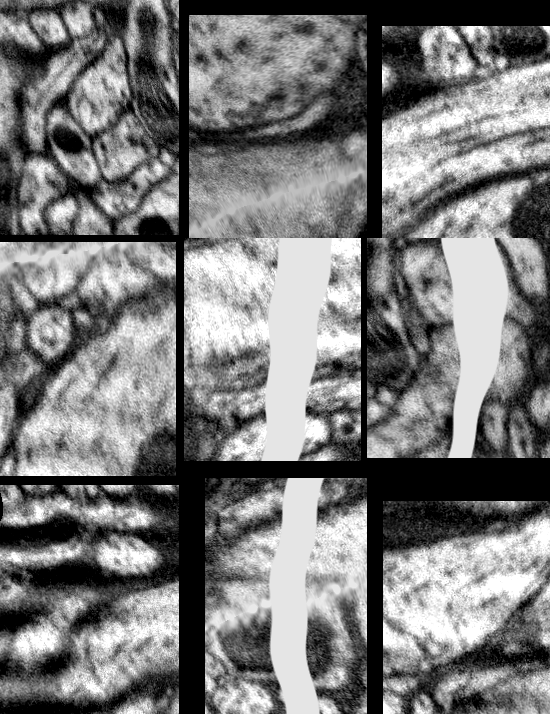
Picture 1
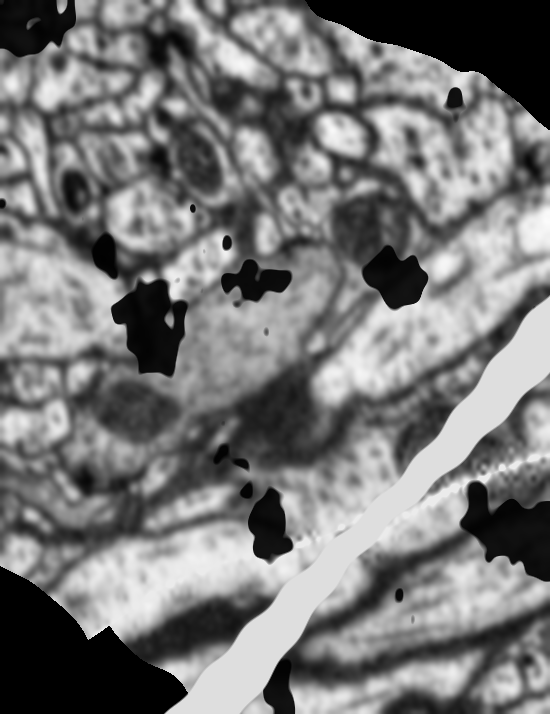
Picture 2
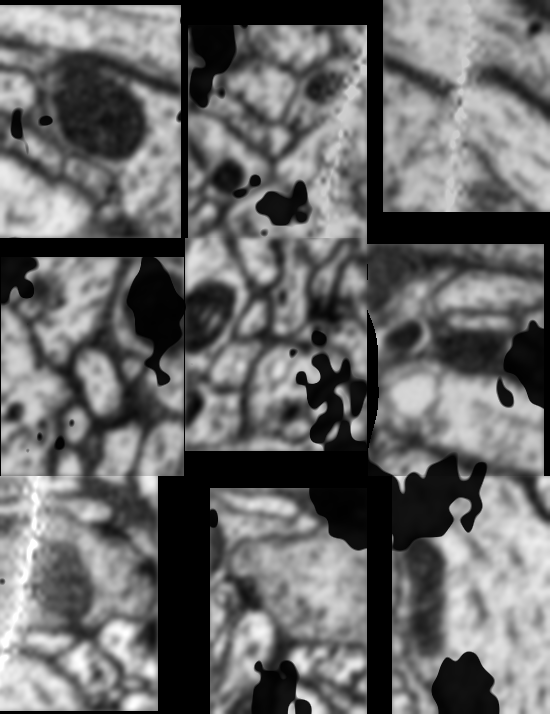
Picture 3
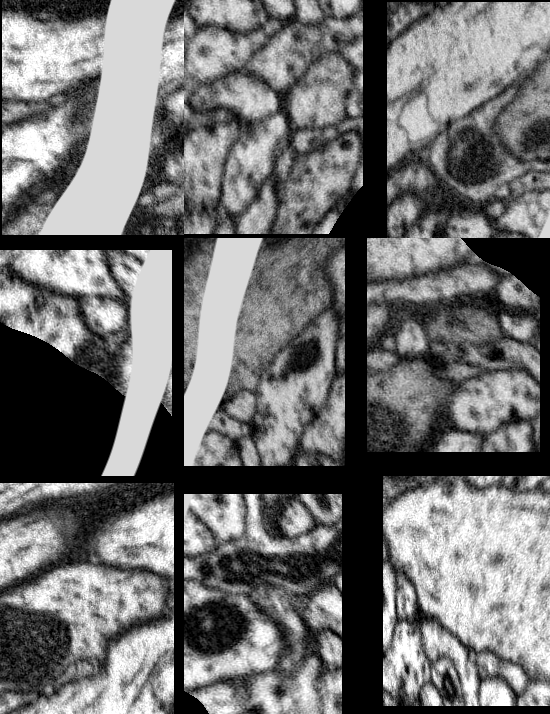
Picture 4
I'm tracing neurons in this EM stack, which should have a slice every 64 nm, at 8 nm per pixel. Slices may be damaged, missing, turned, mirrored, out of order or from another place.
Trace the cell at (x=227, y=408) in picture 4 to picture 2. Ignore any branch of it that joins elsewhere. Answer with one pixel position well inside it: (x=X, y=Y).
(x=266, y=240)

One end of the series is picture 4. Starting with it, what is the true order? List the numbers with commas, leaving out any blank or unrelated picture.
4, 2, 3, 1

